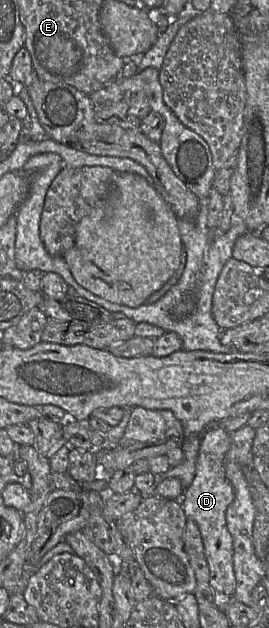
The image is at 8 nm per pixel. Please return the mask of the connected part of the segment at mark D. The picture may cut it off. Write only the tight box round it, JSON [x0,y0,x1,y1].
[180,426,236,611]

